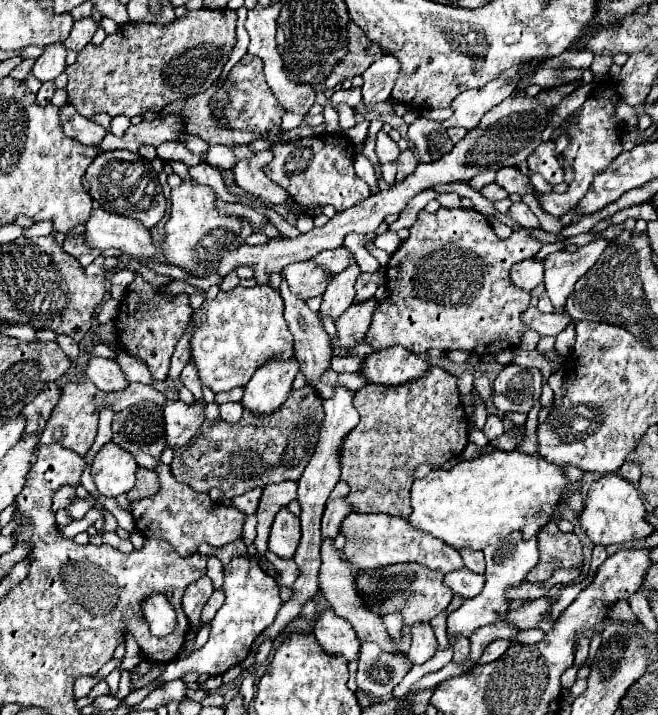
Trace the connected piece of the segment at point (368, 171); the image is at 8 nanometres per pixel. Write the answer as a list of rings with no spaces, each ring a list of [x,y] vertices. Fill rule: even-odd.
[[[360,154],[354,158],[354,168],[356,168],[356,174],[370,186],[370,192],[376,194],[378,192],[378,182],[376,182],[376,174],[374,174],[374,168],[372,168],[372,162]]]

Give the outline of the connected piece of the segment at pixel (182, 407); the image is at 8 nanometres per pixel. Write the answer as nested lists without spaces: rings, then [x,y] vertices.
[[[176,400],[164,406],[164,438],[166,448],[178,450],[192,442],[204,422],[204,404],[196,402],[192,406]]]

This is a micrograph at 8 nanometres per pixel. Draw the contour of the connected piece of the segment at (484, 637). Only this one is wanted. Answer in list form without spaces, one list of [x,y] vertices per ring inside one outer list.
[[[496,622],[496,624],[490,624],[490,626],[478,628],[476,632],[470,634],[470,656],[468,656],[468,662],[470,664],[478,664],[484,648],[490,642],[494,642],[498,638],[512,640],[512,636],[516,636],[516,634],[518,634],[518,630],[512,628],[510,624],[504,624],[504,622]]]

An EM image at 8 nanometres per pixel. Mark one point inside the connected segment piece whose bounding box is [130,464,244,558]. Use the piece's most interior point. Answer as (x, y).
(177, 514)

